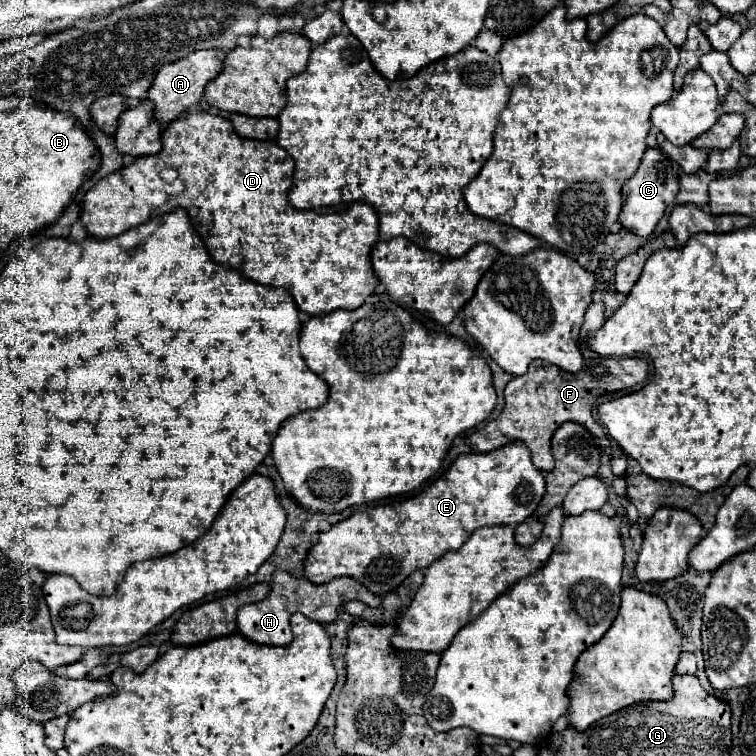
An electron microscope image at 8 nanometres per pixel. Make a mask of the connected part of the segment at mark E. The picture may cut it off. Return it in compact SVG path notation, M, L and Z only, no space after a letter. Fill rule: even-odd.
M511 442L493 452L461 454L443 476L439 476L419 494L395 504L369 506L365 510L355 512L347 520L335 524L331 530L321 532L319 534L321 540L309 550L305 562L305 576L313 584L325 584L331 582L333 578L351 576L357 578L361 584L365 584L373 594L385 596L417 568L427 568L443 554L451 550L459 550L473 534L473 530L483 526L497 526L497 524L505 524L513 528L519 526L525 518L529 518L529 514L533 514L543 494L545 494L545 476L541 470L533 466L529 448L523 442Z

